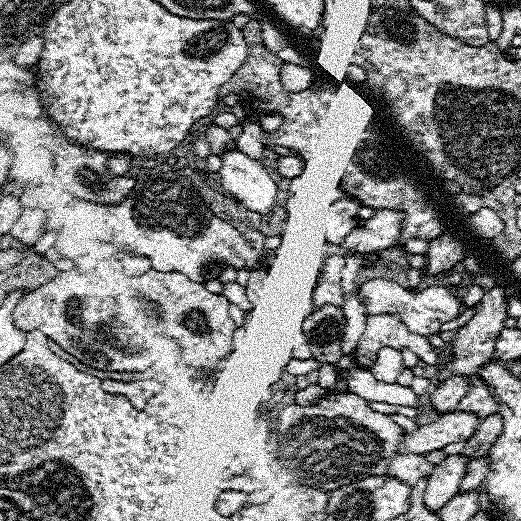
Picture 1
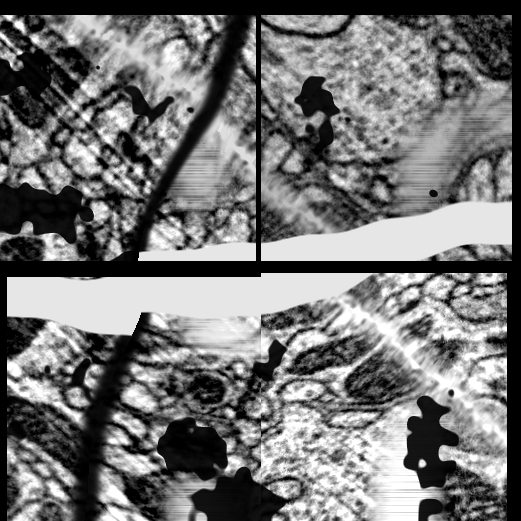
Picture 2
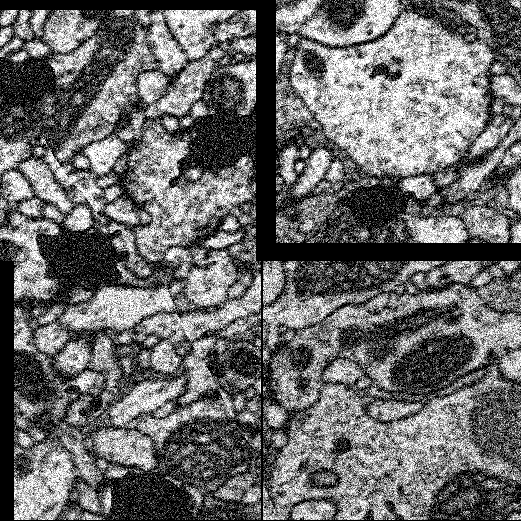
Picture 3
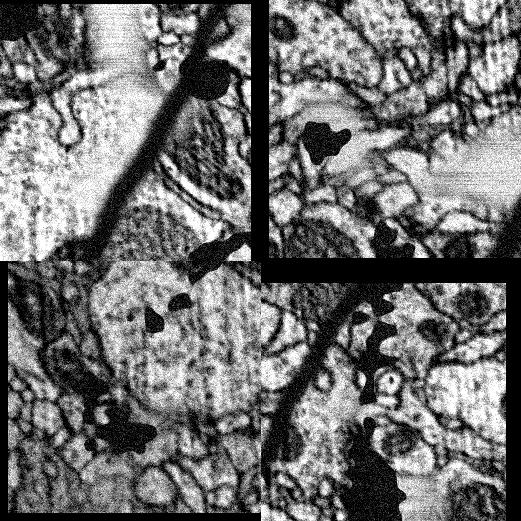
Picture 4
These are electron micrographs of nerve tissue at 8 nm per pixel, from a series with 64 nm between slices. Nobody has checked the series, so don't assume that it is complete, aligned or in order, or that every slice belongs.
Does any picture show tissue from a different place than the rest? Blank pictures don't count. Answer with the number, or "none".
none

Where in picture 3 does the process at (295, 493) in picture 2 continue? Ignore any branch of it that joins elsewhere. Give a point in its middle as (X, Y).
(327, 479)

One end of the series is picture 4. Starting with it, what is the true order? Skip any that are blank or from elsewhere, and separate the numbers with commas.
4, 1, 3, 2

